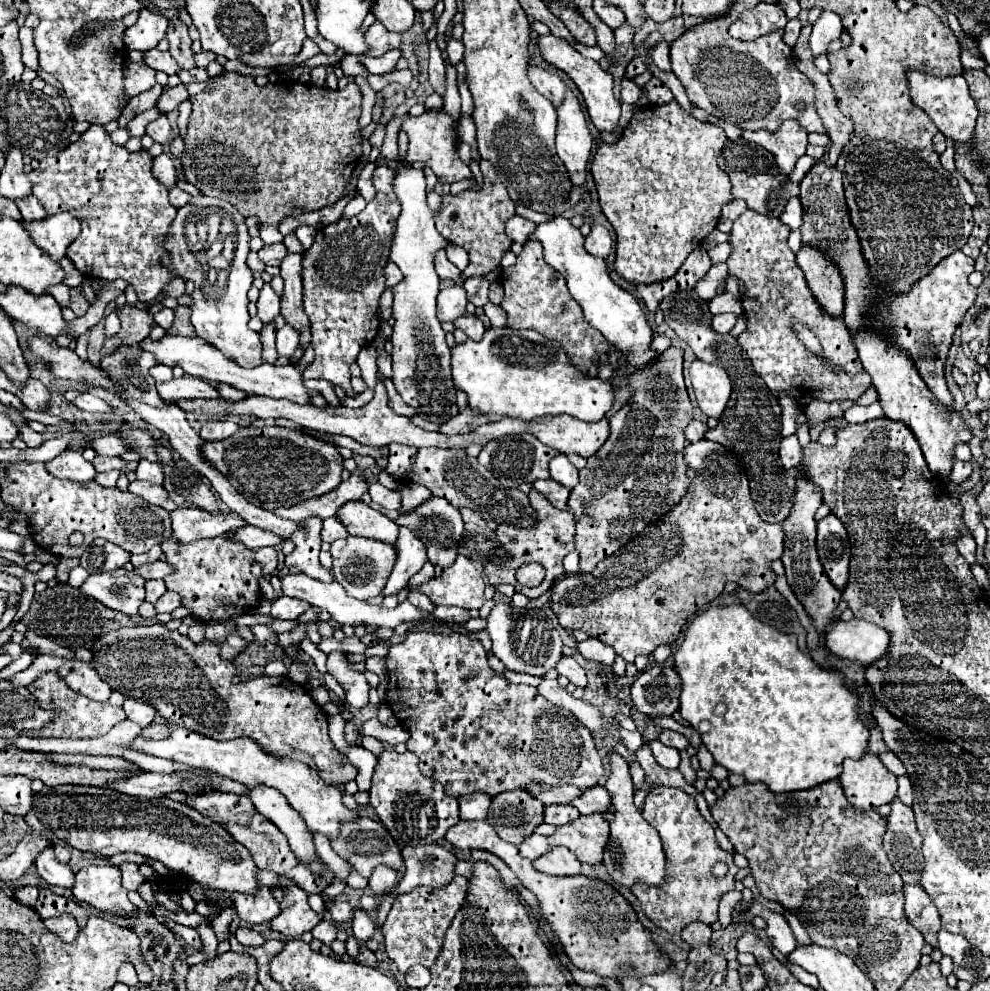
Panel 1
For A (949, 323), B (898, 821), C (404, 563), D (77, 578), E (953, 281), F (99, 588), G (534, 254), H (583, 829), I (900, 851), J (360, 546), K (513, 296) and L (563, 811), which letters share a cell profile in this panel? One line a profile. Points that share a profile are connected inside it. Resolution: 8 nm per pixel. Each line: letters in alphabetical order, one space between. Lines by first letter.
A E
B I
C
D
F
G K
H
J
L

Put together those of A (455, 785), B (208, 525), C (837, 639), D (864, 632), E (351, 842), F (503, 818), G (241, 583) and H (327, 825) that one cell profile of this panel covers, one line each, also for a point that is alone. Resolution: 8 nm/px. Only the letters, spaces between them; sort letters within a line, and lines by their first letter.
A
B
C D
E
F
G
H

